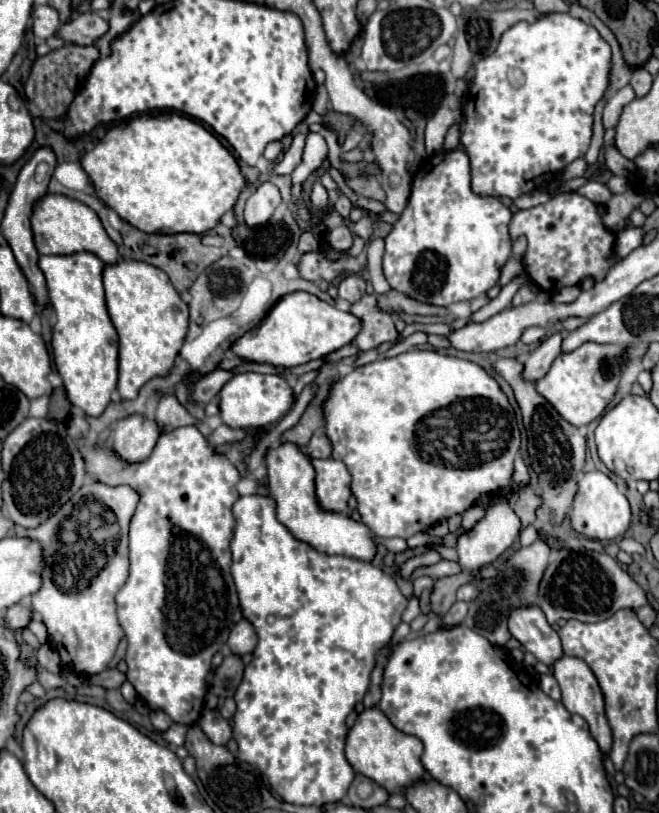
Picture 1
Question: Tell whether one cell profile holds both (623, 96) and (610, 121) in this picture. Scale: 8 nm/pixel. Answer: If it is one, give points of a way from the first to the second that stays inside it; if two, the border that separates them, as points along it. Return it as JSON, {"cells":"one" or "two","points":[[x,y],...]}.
{"cells":"one","points":[[613,108]]}

